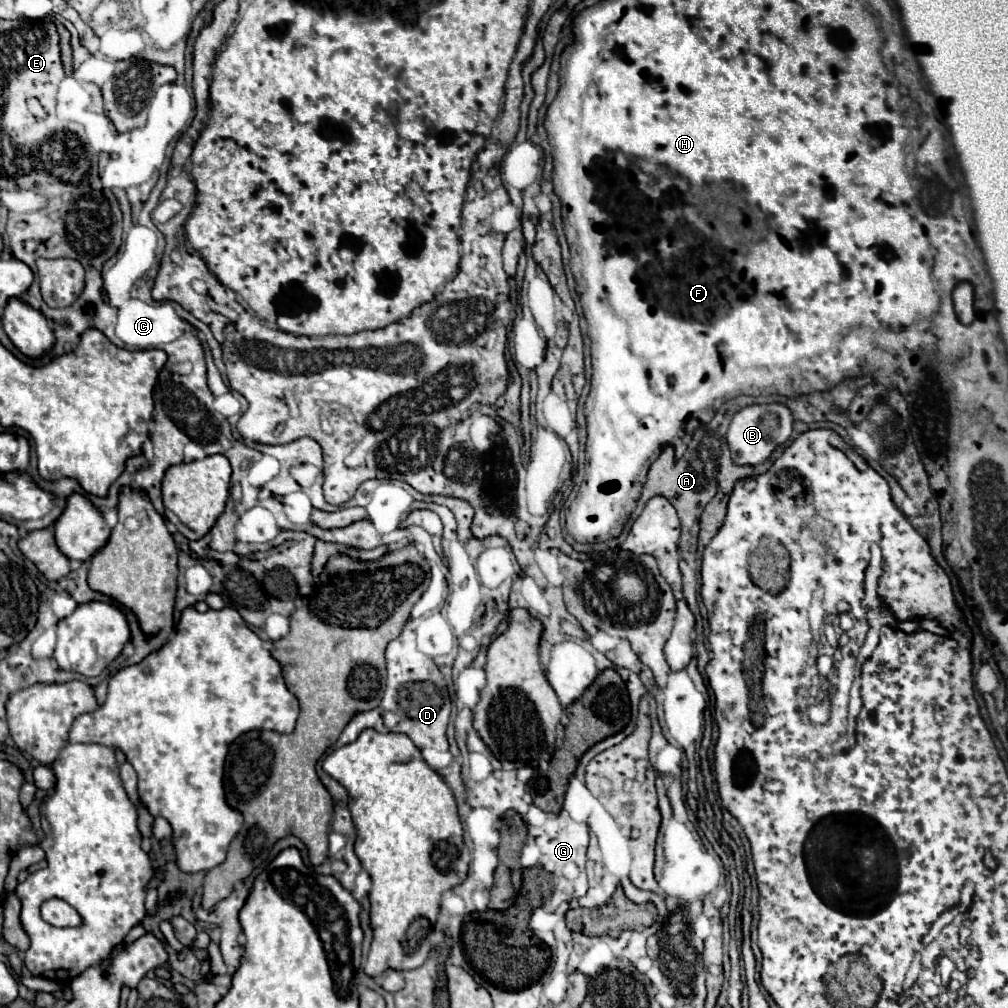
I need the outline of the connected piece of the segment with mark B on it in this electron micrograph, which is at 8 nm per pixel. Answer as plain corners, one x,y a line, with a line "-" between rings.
752,404
740,410
728,428
726,440
730,446
730,456
736,466
758,466
770,458
770,454
784,444
792,434
792,412
782,404

